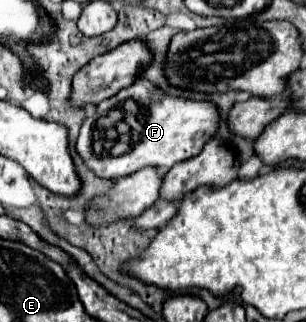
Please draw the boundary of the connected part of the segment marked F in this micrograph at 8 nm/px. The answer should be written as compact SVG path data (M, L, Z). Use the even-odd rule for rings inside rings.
M136 80L132 86L120 90L116 96L100 102L96 106L96 112L84 120L78 142L76 142L76 150L82 162L98 178L118 180L146 166L154 166L164 172L164 170L170 170L178 162L194 158L196 154L200 154L202 146L214 136L216 130L218 130L218 108L214 104L206 100L184 100L184 98L174 98L174 96L162 96L162 92L154 88L154 84L146 80ZM128 102L132 102L134 110L126 108Z

